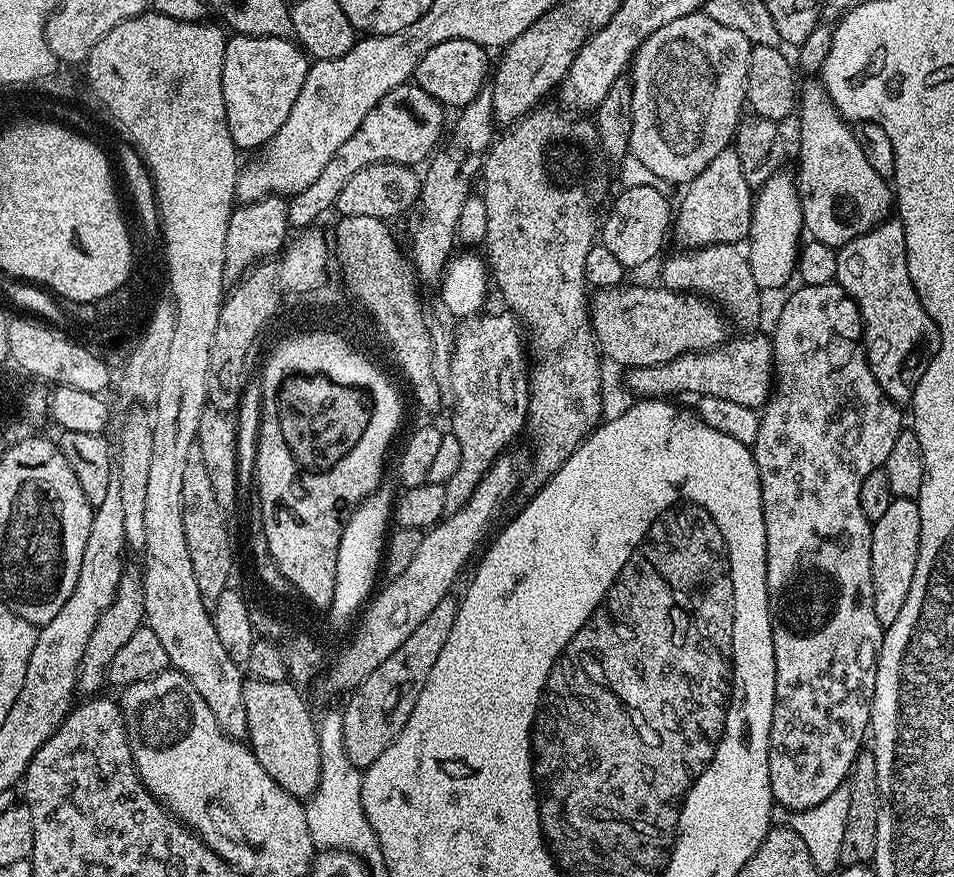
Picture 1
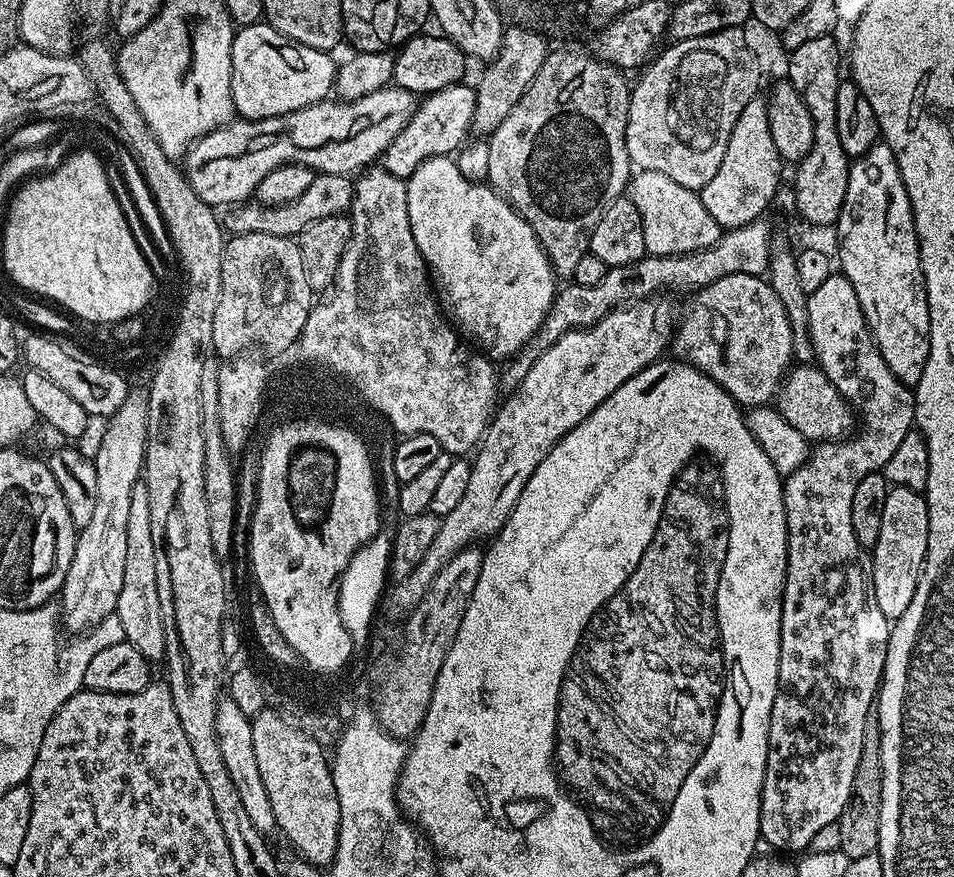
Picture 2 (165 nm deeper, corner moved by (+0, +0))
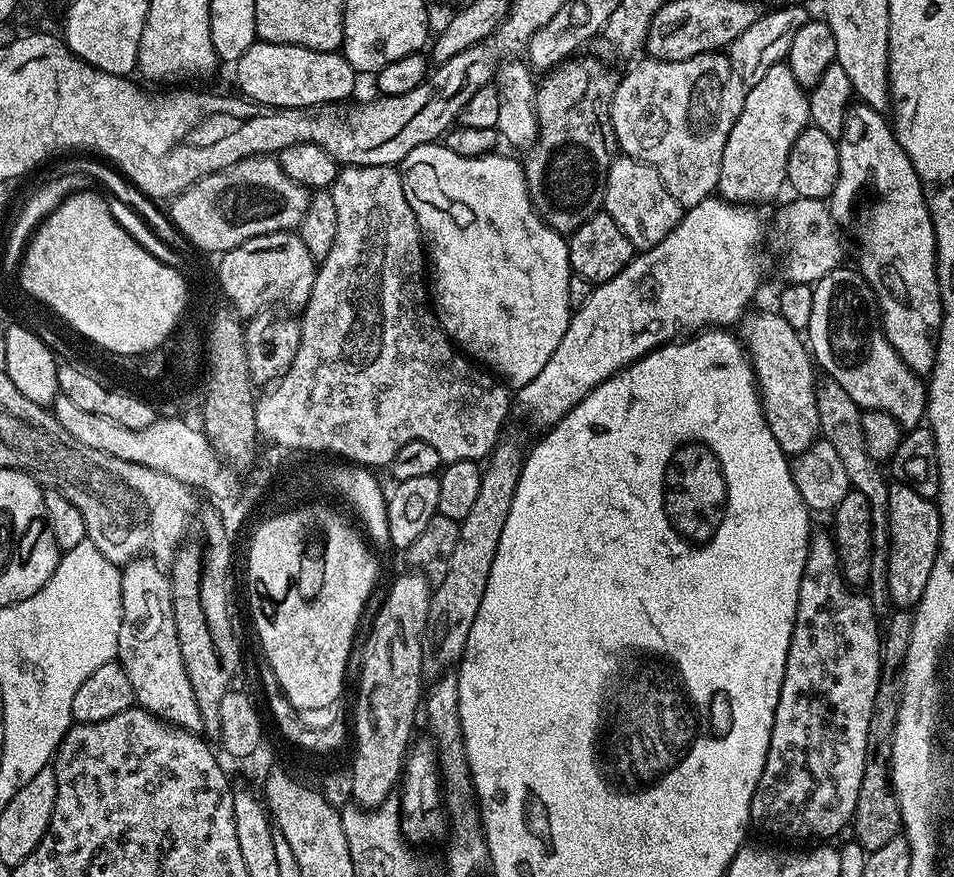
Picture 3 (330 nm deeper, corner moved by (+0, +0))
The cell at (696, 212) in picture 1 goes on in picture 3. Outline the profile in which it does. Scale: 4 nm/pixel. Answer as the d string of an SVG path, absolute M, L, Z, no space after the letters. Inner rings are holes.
M787 62L770 66L758 82L754 82L745 91L742 102L742 114L734 122L730 130L730 138L726 138L726 150L722 150L722 170L716 183L719 195L732 204L761 206L772 200L780 191L785 191L788 178L788 159L796 139L802 130L809 127L810 106L805 85L794 78L794 70L790 70Z

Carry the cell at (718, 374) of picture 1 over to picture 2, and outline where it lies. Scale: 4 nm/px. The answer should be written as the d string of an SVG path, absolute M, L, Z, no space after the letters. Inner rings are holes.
M812 364L793 367L785 375L774 396L774 407L809 442L839 441L848 434L846 432L851 428L852 420L854 426L852 405L830 383L827 374Z

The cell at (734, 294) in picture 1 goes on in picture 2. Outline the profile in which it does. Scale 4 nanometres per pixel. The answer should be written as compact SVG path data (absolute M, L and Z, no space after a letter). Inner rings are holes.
M637 171L631 177L626 196L634 202L634 206L638 206L647 255L674 256L685 252L701 252L704 248L713 248L721 238L720 224L710 218L710 210L702 206L699 195L691 188L678 186L678 182L674 182L674 178L666 178L666 174Z

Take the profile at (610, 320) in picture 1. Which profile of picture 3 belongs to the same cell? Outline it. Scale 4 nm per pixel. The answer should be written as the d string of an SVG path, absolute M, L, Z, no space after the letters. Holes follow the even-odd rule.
M749 311L739 321L739 328L738 336L748 354L752 373L756 375L756 387L760 390L760 405L764 411L764 416L768 419L770 434L774 434L774 438L778 438L778 446L782 446L782 450L787 456L790 458L801 456L811 444L816 443L820 436L818 402L816 401L818 372L814 367L814 357L807 343L802 339L801 333L794 326L790 326L788 319L779 311Z

